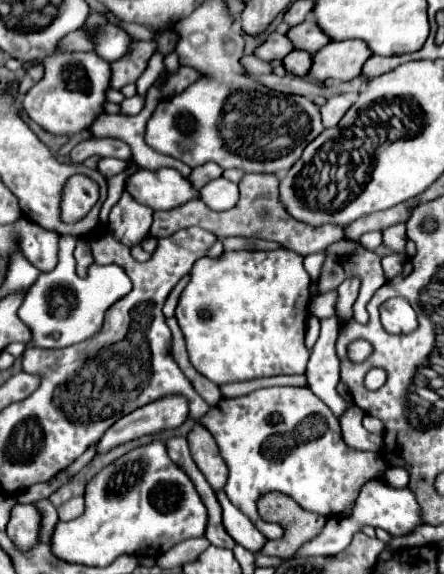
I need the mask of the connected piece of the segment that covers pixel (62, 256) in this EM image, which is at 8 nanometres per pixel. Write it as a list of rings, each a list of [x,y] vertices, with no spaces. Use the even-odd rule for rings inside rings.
[[[63,235],[59,239],[59,263],[53,271],[41,273],[41,277],[27,289],[25,301],[17,315],[31,331],[31,343],[39,349],[61,349],[81,343],[93,337],[101,325],[105,311],[131,291],[131,279],[119,265],[97,265],[89,267],[87,277],[79,277],[75,269],[73,249]]]

